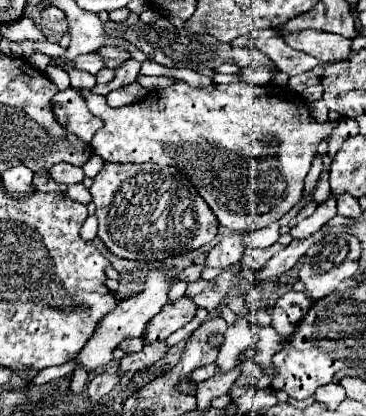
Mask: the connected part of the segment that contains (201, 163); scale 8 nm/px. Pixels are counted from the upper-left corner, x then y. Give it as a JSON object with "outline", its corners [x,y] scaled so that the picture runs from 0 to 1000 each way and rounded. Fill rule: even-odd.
{"outline":[[[489,192],[473,207],[418,216],[396,240],[336,260],[298,260],[281,231],[260,231],[243,216],[216,221],[232,226],[243,264],[287,293],[287,303],[249,337],[249,356],[265,375],[287,389],[418,389],[484,404],[571,490],[598,538],[637,558],[713,553],[724,538],[779,519],[817,486],[861,356],[915,308],[915,293],[866,298],[844,274],[839,245],[773,207],[691,212],[664,197],[642,197],[522,212],[511,197]]]}

